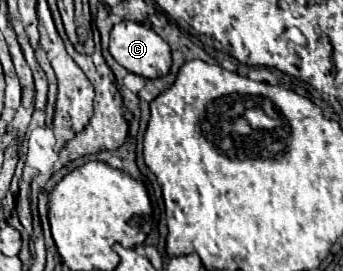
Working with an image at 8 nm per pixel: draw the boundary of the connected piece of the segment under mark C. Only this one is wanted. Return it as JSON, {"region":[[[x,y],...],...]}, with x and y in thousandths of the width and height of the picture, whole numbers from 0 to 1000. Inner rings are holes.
{"region":[[[350,81],[327,103],[321,199],[373,266],[437,295],[484,280],[501,236],[490,162],[397,81]]]}

